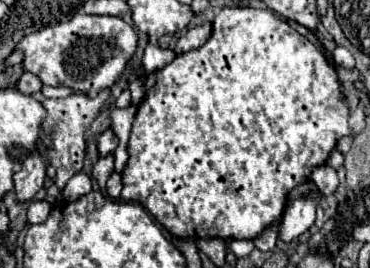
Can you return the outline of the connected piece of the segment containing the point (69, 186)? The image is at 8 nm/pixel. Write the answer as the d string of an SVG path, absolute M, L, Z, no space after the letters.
M80 172L80 174L74 174L66 182L66 186L62 190L62 196L72 202L72 200L78 200L82 194L88 194L88 192L90 192L90 176Z

